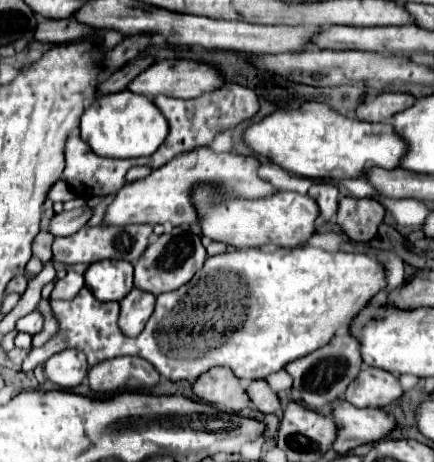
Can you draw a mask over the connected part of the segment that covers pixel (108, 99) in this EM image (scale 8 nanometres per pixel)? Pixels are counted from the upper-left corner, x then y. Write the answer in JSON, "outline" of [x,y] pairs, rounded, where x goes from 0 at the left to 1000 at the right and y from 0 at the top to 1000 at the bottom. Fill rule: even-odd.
{"outline":[[[295,193],[230,206],[189,249],[184,292],[221,327],[221,335],[290,344],[290,340],[332,340],[350,335],[382,301],[387,262],[369,236],[332,206],[313,206]]]}

